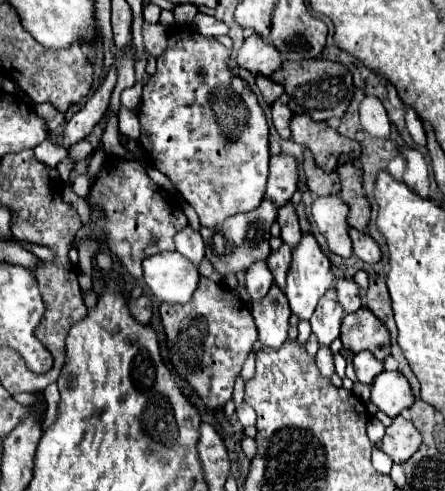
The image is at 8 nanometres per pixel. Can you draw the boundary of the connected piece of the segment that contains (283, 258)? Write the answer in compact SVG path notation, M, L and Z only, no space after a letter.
M282 244L278 250L274 250L270 254L270 258L266 260L270 272L274 274L274 282L278 288L284 288L284 278L288 274L288 262L292 260L292 252L286 244Z

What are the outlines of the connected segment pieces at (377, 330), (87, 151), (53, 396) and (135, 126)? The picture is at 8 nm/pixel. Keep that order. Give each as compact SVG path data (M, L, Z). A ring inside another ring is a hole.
M360 308L344 316L340 340L344 348L354 354L368 350L378 360L384 360L390 354L390 334L368 308Z
M82 140L82 142L78 142L76 146L70 146L70 148L68 148L68 158L74 160L74 162L84 160L84 158L88 158L88 156L92 154L92 150L94 150L94 148L90 146L90 142Z
M56 383L50 384L44 391L43 395L46 400L47 409L45 413L44 422L42 422L42 430L46 432L54 422L56 422L58 414L58 404L60 401L60 394Z
M123 106L120 107L118 114L118 127L122 134L133 140L138 140L140 137L141 128L137 113Z

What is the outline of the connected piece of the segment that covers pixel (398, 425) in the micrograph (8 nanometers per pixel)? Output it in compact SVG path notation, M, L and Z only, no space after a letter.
M396 416L386 428L382 442L382 452L386 452L394 464L404 464L420 446L420 432L414 424L402 416Z

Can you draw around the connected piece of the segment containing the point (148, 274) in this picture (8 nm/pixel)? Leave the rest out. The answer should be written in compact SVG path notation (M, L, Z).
M160 252L142 262L144 286L154 300L186 304L198 284L198 268L178 252Z

